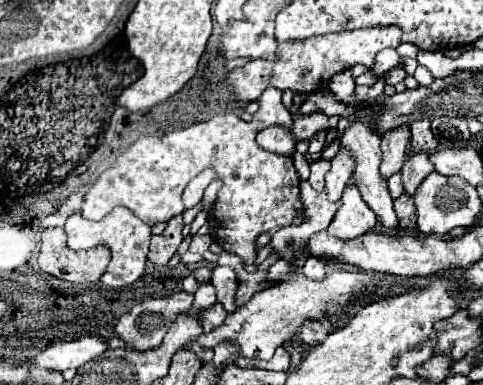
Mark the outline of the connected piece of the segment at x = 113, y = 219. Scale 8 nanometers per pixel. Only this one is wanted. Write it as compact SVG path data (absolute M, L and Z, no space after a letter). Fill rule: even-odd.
M117 207L101 221L85 221L81 217L81 213L75 213L67 219L65 233L67 233L67 245L71 249L87 249L87 247L99 247L99 245L109 247L111 261L109 261L109 267L105 273L105 281L101 281L103 285L119 289L119 287L131 285L133 281L137 281L145 275L151 227L147 227L137 215L129 213L129 209Z

